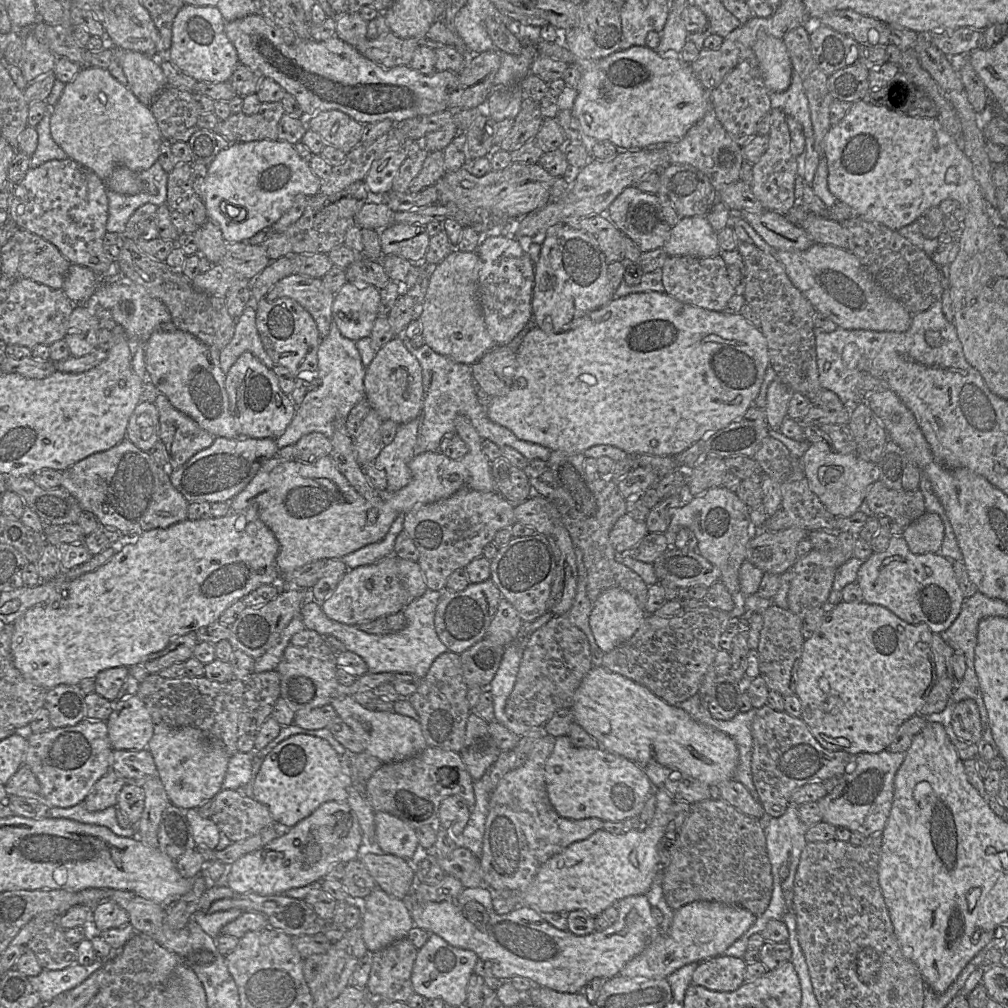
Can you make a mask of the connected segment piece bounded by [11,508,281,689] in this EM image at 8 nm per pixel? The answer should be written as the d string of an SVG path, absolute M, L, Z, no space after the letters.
M247 508L242 511L230 511L224 517L200 520L185 519L166 528L154 528L143 532L135 540L124 541L121 549L98 569L85 573L71 581L64 581L60 586L62 598L50 604L38 604L28 609L13 623L11 651L15 667L33 683L51 689L59 684L78 685L84 679L95 679L103 670L114 667L131 667L142 664L148 655L163 650L173 639L196 632L202 627L216 622L220 615L235 601L263 584L272 584L281 576L276 558L279 543L273 532L258 518L257 509Z

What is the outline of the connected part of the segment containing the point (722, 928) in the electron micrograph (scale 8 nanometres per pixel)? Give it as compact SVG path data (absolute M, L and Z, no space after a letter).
M710 901L686 904L675 911L670 930L655 936L618 975L630 978L667 978L684 965L720 956L755 923L756 919L757 916L738 905Z

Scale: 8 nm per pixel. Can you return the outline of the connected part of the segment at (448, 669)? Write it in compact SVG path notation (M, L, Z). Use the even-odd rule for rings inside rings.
M450 651L440 655L422 679L417 691L408 698L419 716L419 723L428 747L451 750L460 754L467 719L471 714L467 693L461 656Z

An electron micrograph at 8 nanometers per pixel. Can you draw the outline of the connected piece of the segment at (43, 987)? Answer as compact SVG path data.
M97 958L90 965L72 965L60 970L42 969L37 976L28 977L32 987L40 996L42 1004L50 1003L61 993L83 983L96 970L102 968L105 960Z

